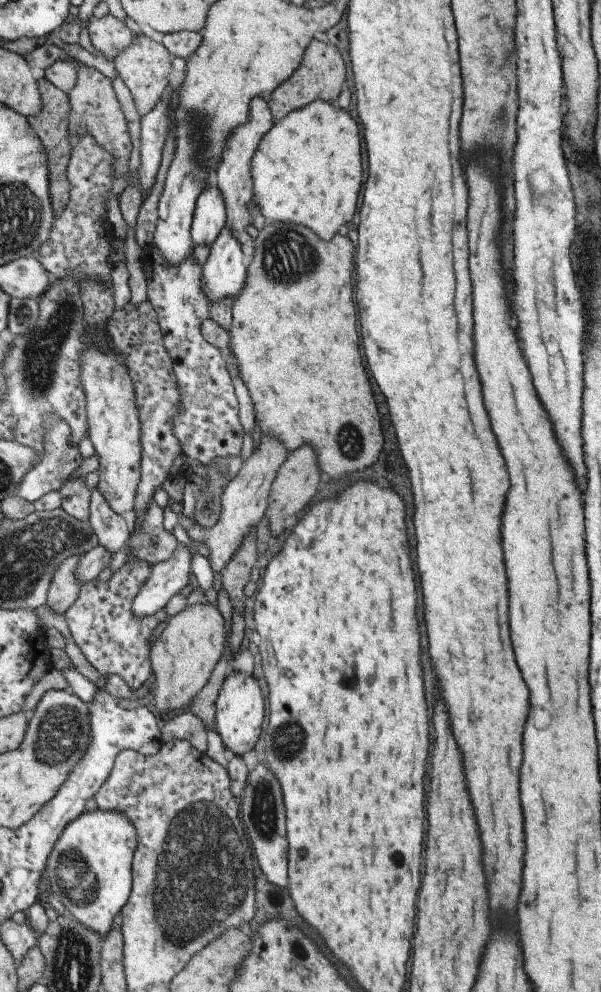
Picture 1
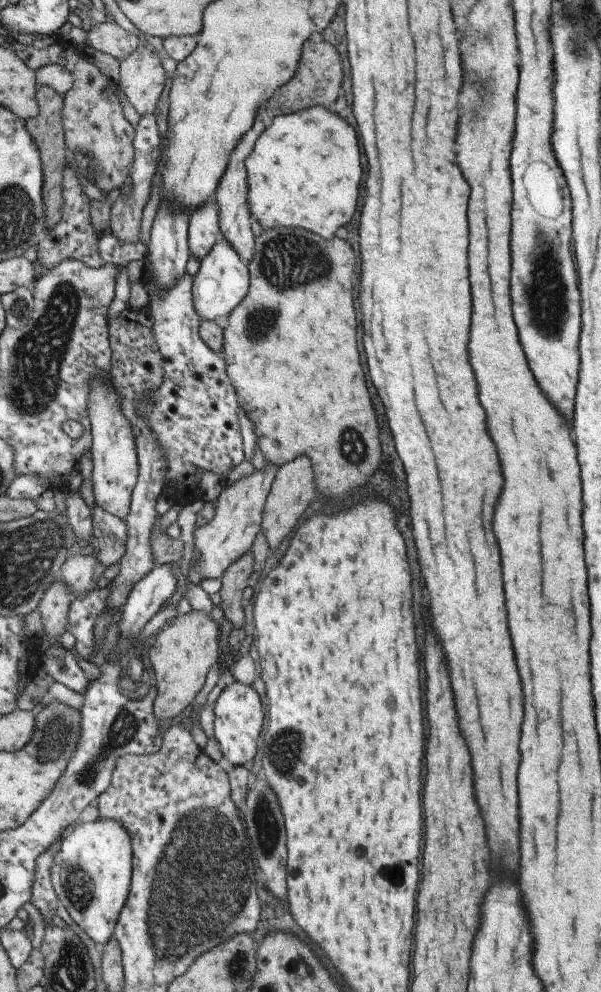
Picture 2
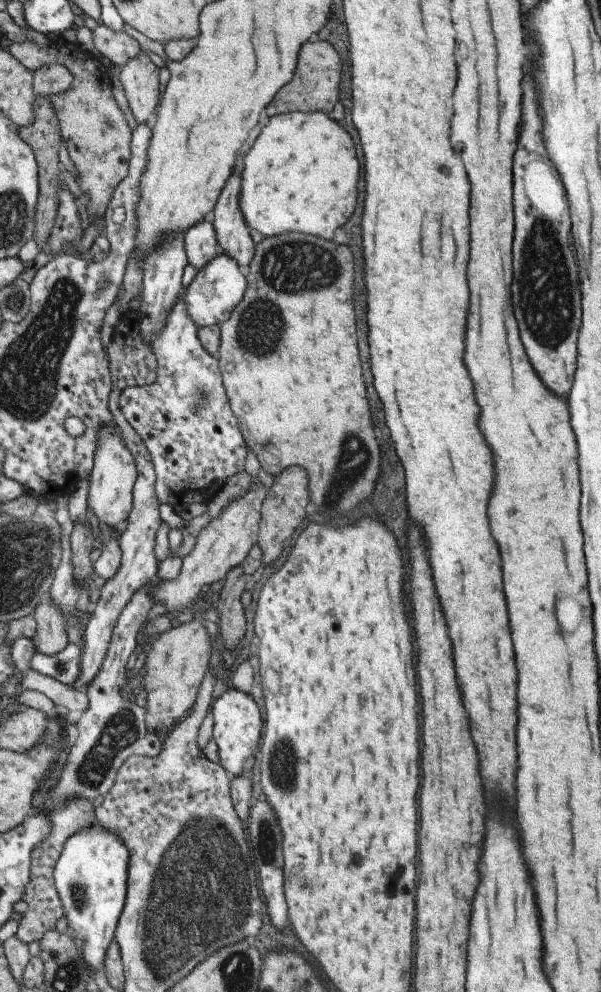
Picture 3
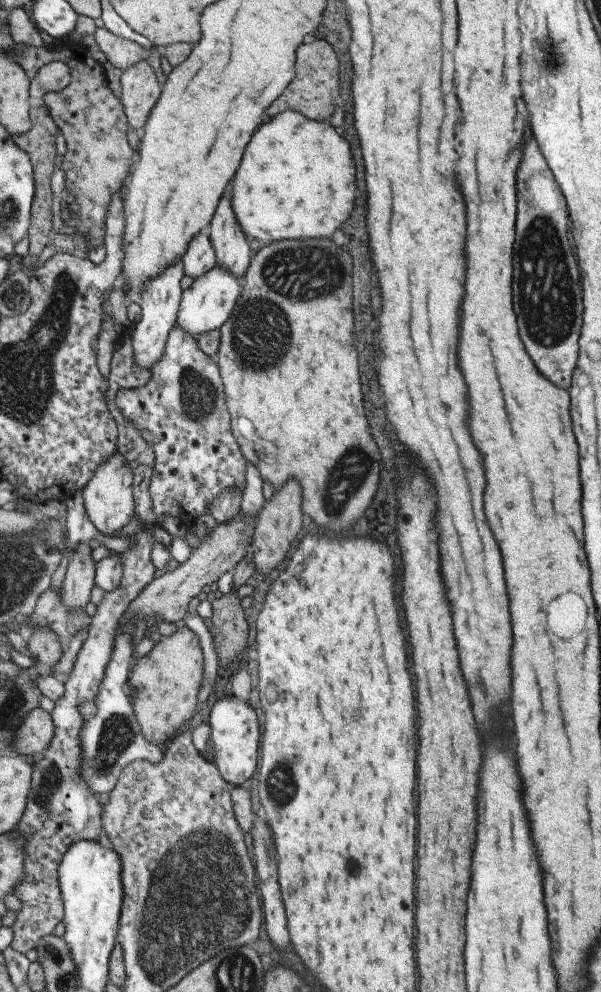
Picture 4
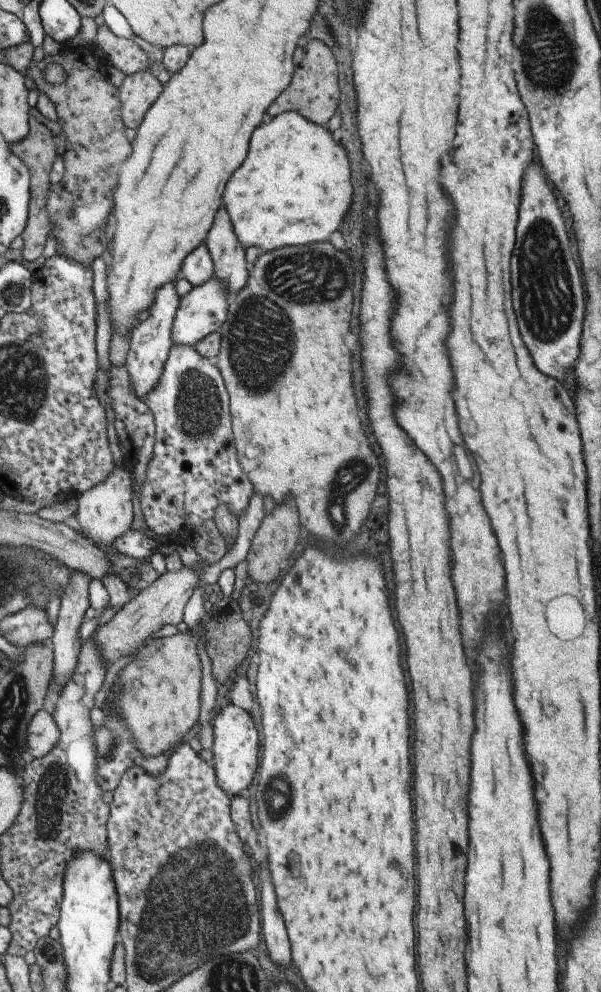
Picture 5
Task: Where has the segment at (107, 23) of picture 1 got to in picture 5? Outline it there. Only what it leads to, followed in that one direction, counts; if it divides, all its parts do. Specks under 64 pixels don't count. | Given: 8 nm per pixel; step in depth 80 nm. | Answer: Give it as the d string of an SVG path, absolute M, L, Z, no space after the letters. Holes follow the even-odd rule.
M103 23L99 25L95 43L106 54L109 63L125 76L149 71L151 62L147 58L147 52L137 42L117 37Z

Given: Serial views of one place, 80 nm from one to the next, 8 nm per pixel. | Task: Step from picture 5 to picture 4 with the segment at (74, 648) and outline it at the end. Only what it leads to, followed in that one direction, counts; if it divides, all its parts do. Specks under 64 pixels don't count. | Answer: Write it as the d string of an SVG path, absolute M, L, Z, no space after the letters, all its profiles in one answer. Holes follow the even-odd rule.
M88 542L71 551L66 577L62 582L62 596L69 610L84 610L96 585L96 563Z

